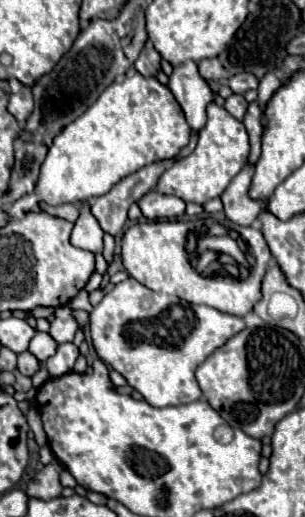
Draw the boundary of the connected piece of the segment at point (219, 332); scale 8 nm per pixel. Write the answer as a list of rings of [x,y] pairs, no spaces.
[[[131,276],[117,284],[93,310],[91,310],[91,340],[101,356],[103,362],[113,366],[117,372],[121,372],[127,382],[143,394],[143,398],[155,406],[155,408],[165,408],[165,406],[179,406],[179,404],[189,404],[201,398],[201,388],[195,380],[195,370],[197,366],[213,354],[217,348],[221,348],[229,338],[233,338],[237,332],[245,328],[245,320],[241,316],[231,316],[223,314],[215,308],[209,306],[195,306],[189,302],[179,300],[177,296],[167,296],[167,294],[157,294]]]

